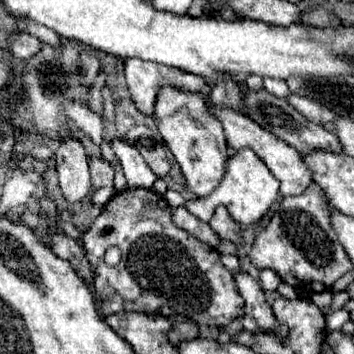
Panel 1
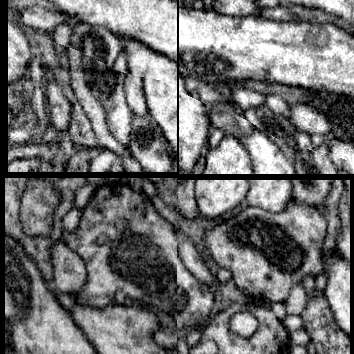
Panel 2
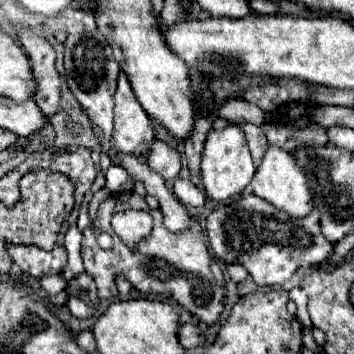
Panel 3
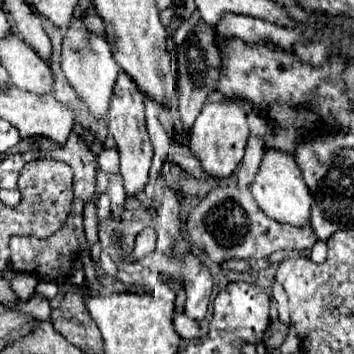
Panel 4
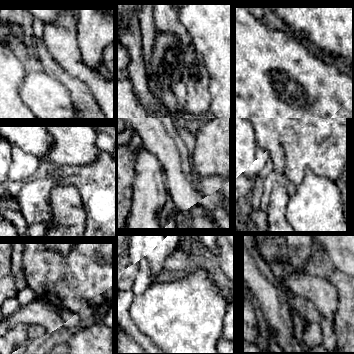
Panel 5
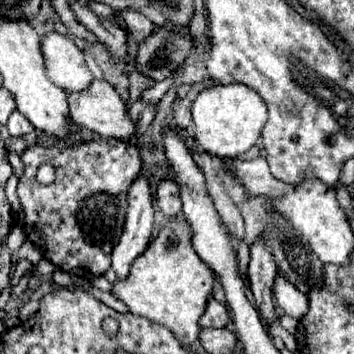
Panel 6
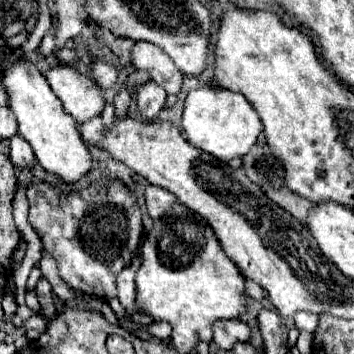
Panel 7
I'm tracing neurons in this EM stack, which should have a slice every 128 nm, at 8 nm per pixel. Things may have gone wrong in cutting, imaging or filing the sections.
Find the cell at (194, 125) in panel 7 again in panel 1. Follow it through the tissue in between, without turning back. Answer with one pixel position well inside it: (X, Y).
(247, 189)

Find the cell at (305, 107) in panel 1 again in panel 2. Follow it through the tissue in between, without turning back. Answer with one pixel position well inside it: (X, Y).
(309, 121)

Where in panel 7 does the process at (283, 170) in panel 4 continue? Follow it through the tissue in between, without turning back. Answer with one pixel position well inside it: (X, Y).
(349, 244)

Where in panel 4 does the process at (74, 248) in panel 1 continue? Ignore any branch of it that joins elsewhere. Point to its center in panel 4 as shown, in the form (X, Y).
(71, 320)

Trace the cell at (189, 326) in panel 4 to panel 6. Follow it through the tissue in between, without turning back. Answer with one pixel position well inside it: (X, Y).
(217, 342)

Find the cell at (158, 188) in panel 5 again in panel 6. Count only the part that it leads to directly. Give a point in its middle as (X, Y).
(136, 238)

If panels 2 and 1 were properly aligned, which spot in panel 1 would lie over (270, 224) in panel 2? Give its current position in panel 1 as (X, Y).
(297, 212)

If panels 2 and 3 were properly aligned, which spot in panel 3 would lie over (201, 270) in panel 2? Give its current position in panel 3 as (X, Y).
(214, 264)

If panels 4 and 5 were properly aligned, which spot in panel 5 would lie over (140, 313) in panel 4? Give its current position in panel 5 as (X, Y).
(174, 314)

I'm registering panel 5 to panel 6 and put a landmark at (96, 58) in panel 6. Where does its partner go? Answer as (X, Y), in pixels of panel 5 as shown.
(95, 101)

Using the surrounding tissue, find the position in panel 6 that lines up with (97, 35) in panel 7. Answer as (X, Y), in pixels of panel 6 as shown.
(104, 17)

